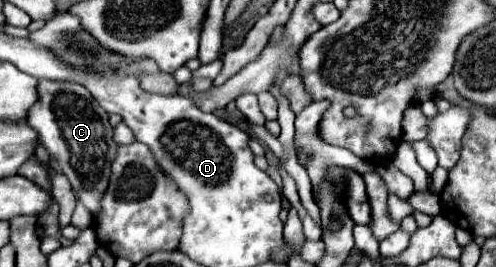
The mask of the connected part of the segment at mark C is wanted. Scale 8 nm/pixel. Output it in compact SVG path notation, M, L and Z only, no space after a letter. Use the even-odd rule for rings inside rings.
M41 79L37 105L29 109L27 121L39 133L39 141L49 151L51 159L59 163L61 173L69 179L77 201L83 203L91 215L95 215L107 191L111 163L115 161L119 147L113 141L113 127L109 123L107 111L101 109L95 97L79 83Z

